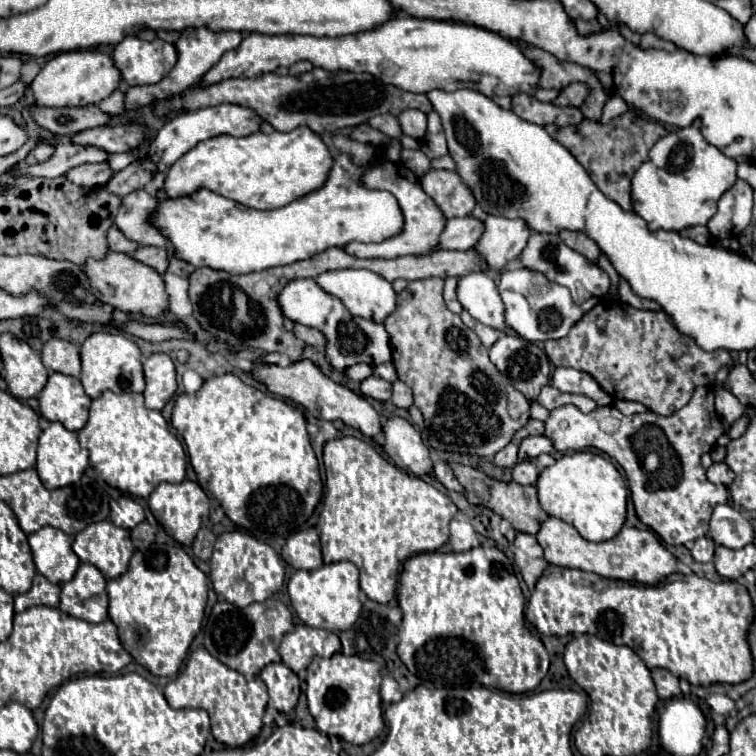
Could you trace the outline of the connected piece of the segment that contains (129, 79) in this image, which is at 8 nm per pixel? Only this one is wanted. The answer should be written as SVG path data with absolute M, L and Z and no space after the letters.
M125 37L113 51L113 61L121 71L121 77L127 85L153 85L169 75L173 65L177 63L177 49L173 43L153 39L143 41L139 37Z

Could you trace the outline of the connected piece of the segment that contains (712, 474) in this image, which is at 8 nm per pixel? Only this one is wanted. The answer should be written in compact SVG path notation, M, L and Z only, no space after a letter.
M713 463L709 469L707 469L707 479L711 481L711 483L723 483L725 487L729 487L731 485L731 481L733 481L733 471L725 465L725 463Z

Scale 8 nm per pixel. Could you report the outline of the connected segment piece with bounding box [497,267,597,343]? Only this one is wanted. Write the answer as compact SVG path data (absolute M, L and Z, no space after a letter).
M527 267L505 271L499 279L499 295L505 303L505 321L507 325L523 339L537 343L547 339L561 339L569 333L569 329L597 303L597 299L589 299L577 305L569 291L557 283L551 283L543 273L531 271Z

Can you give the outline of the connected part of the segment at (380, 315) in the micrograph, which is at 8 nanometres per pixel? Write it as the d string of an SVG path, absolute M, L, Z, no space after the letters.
M343 269L343 271L327 271L317 277L317 285L325 289L329 295L339 297L343 305L359 317L365 319L375 319L375 321L385 321L389 313L395 309L395 291L389 281L381 279L373 271L367 269Z

